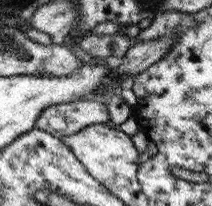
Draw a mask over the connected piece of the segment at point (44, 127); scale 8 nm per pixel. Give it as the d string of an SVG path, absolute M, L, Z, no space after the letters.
M85 99L43 108L37 114L34 128L59 139L75 134L90 124L105 124L107 120L106 103Z

